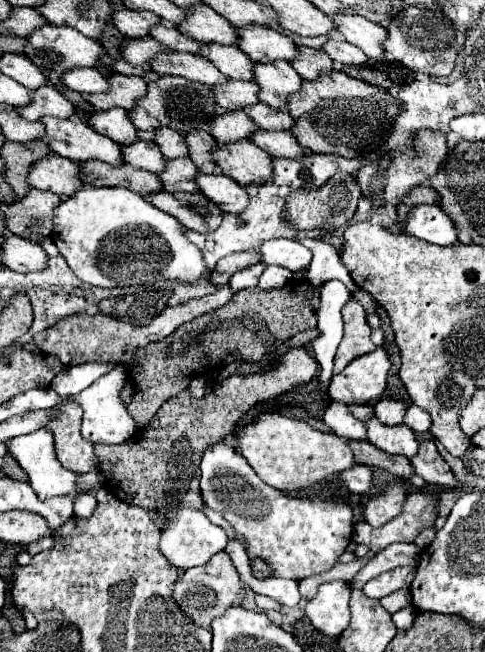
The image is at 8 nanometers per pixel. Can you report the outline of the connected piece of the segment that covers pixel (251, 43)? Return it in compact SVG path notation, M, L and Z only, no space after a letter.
M244 27L236 29L242 43L238 47L256 63L272 63L272 61L294 61L300 51L298 45L284 33L272 27Z

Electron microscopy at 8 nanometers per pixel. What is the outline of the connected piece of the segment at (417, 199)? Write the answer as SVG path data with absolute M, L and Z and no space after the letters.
M420 185L416 189L412 189L404 199L402 203L398 205L398 217L404 217L404 211L408 207L416 207L416 205L440 205L440 197L438 197L438 191L434 187L428 187L428 185Z

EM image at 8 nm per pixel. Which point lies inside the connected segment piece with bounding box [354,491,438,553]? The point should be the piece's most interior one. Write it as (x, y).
(419, 512)

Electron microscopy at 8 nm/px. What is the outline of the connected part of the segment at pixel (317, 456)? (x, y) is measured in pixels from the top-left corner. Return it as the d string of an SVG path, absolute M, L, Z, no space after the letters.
M264 413L252 425L244 427L236 445L260 479L282 491L306 489L314 483L322 483L342 471L348 471L356 463L346 439L334 433L316 431L298 419L276 413Z

